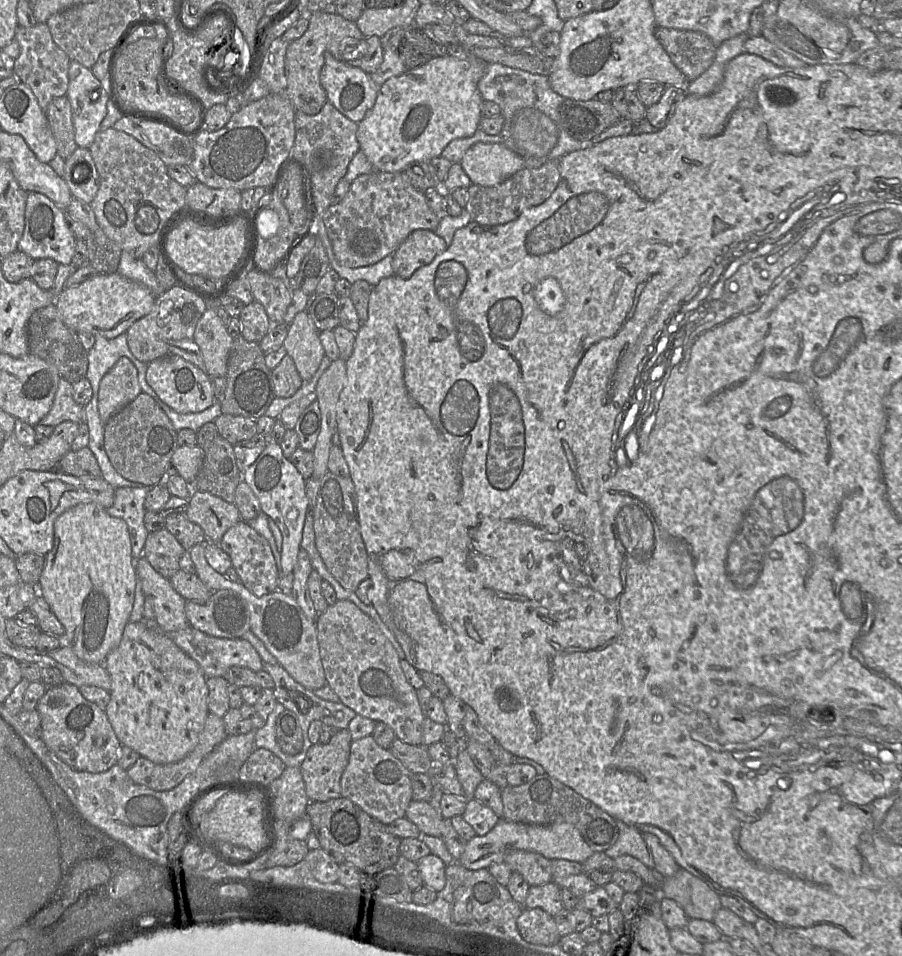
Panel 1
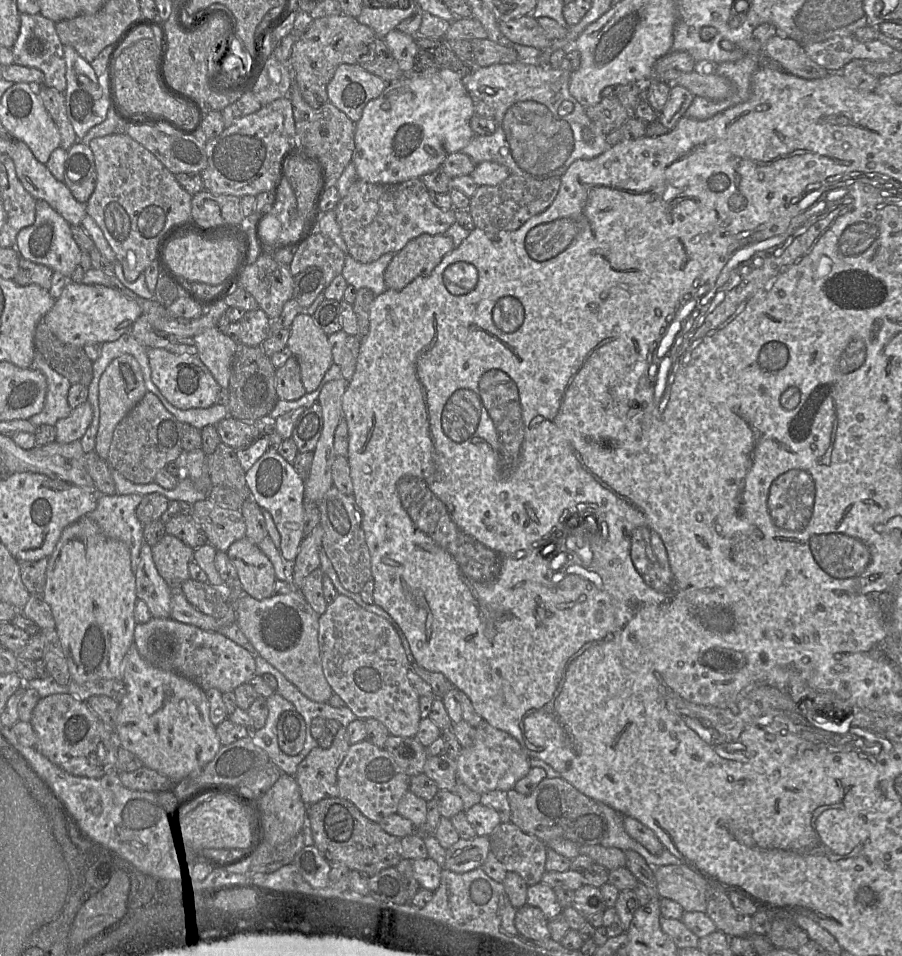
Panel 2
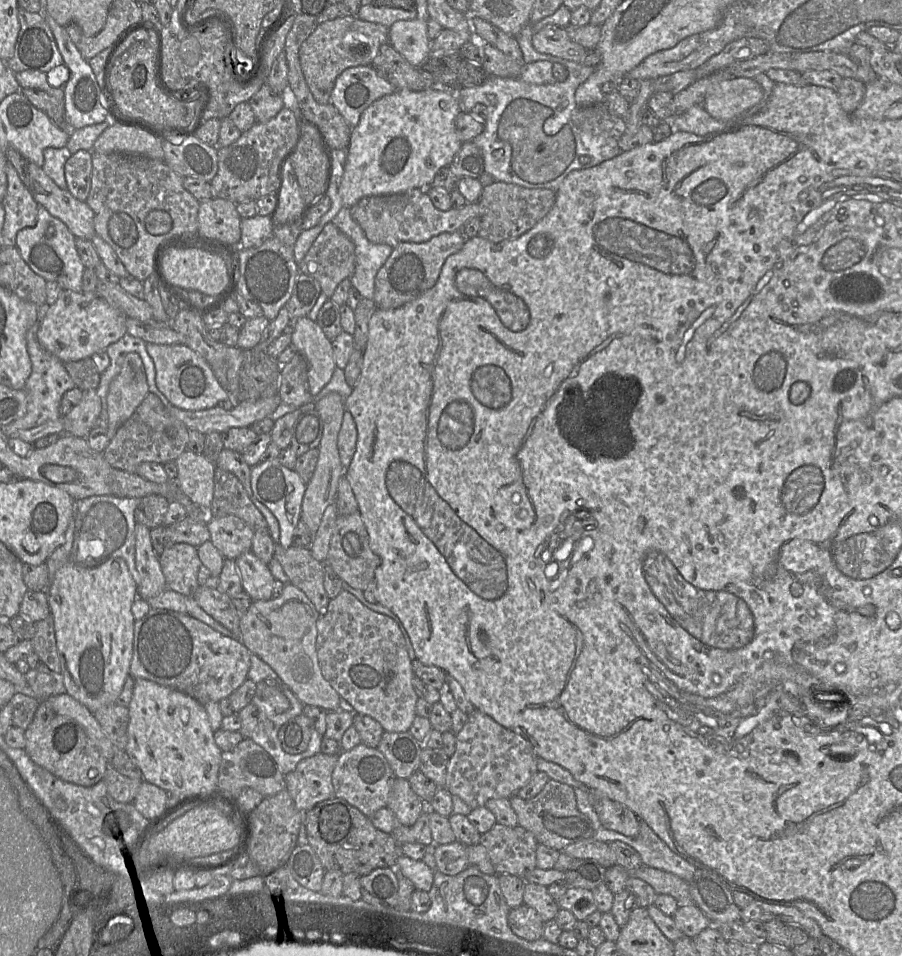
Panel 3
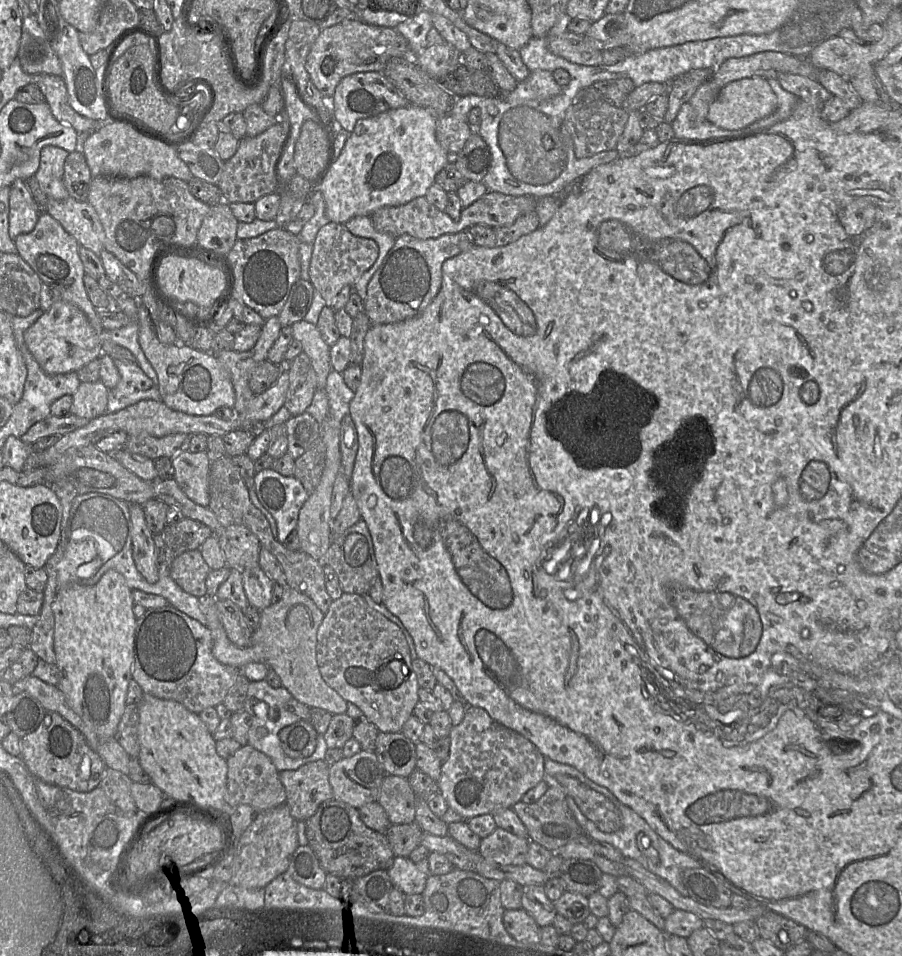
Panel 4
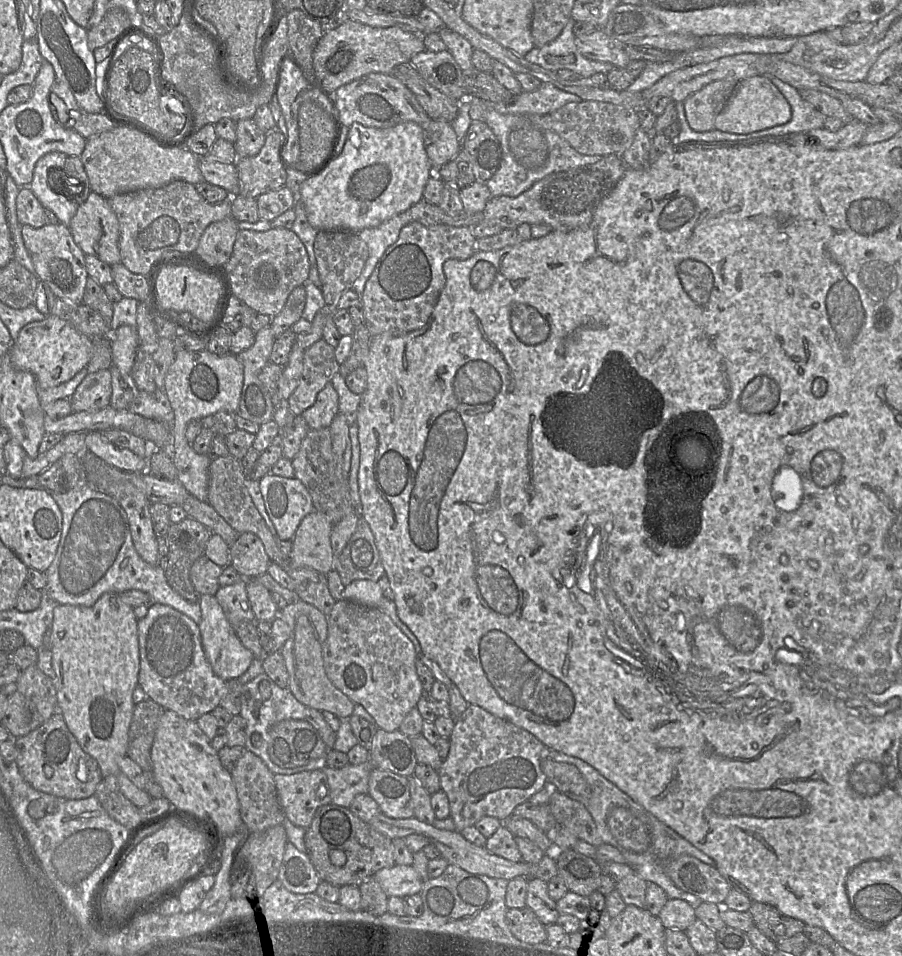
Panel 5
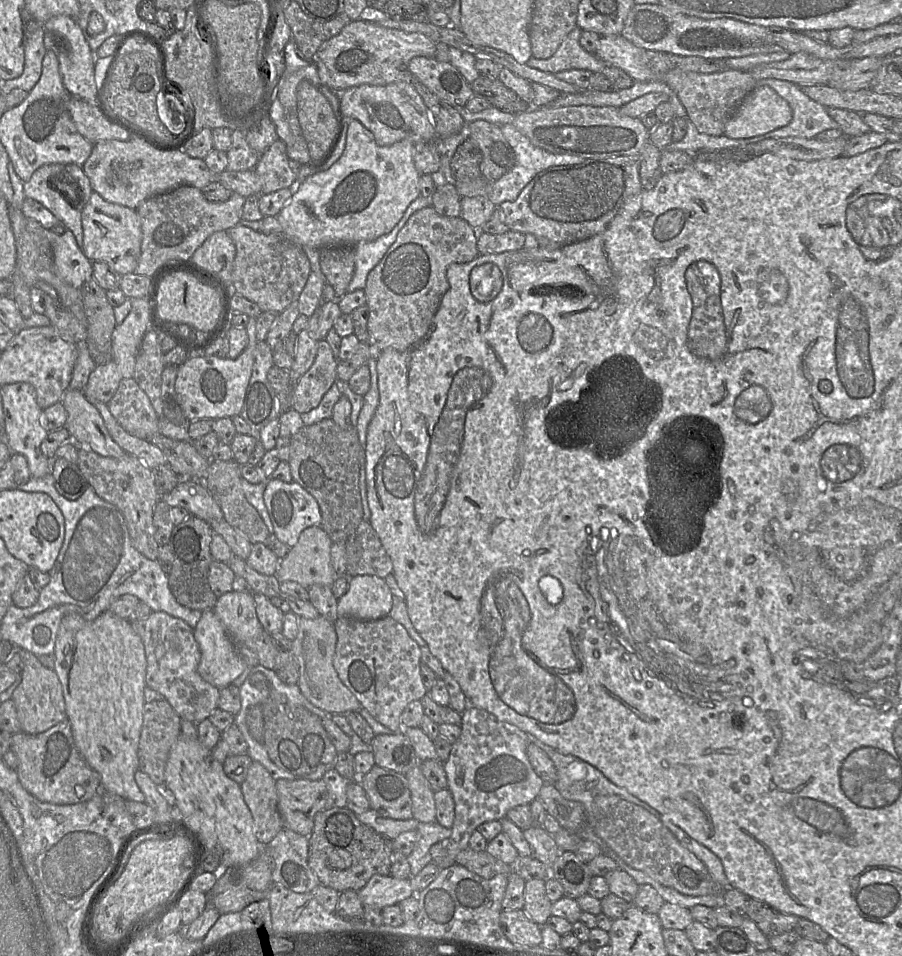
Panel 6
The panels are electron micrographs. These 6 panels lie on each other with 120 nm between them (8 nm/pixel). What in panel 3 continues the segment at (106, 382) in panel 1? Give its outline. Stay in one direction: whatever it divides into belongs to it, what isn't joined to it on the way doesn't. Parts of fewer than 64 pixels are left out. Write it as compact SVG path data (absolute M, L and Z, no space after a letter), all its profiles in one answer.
M135 352L126 354L119 373L109 384L106 397L107 436L110 439L133 414L148 392L145 369L140 356Z

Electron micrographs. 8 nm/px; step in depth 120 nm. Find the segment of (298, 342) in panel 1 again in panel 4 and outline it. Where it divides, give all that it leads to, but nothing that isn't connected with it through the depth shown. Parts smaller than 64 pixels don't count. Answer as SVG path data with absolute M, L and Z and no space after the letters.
M303 319L294 323L291 327L293 339L301 343L302 351L311 360L316 373L316 389L325 388L327 377L332 370L330 347L322 339L316 325Z

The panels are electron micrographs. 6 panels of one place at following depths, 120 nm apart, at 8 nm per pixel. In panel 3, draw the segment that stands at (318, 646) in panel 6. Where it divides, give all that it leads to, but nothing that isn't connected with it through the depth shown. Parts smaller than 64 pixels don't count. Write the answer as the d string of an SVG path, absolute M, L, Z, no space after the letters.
M291 583L285 585L284 590L276 599L268 601L253 601L247 612L241 616L240 631L237 639L248 650L267 663L278 675L303 705L312 705L325 711L341 710L339 708L340 695L323 677L318 661L316 639L319 612L306 594Z

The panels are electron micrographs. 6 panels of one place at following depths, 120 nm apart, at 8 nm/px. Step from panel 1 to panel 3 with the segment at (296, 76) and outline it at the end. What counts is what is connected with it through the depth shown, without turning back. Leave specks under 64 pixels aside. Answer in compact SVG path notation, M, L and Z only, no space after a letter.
M356 15L318 24L299 49L301 69L315 100L319 104L330 103L337 77L347 68L370 66L380 46L385 43L389 43L389 28L379 23L360 20Z

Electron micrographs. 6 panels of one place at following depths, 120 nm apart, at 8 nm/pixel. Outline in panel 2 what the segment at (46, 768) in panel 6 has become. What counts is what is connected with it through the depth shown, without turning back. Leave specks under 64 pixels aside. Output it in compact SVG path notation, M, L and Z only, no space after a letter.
M70 693L42 697L29 721L36 734L35 748L52 763L80 777L100 778L115 769L118 742L88 705Z

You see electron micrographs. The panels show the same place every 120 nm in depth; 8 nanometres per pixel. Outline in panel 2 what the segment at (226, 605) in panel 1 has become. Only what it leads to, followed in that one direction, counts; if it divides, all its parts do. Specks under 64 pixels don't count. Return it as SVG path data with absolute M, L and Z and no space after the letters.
M174 591L171 598L170 618L206 631L219 632L221 628L236 622L236 611L230 603L227 613L223 617L215 618L197 610L181 591Z

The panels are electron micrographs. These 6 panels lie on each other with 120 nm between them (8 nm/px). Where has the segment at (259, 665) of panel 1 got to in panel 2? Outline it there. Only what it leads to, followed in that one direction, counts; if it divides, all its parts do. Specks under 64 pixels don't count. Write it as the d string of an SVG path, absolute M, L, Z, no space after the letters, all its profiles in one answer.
M152 617L146 623L137 623L134 644L147 663L183 676L205 692L211 688L222 693L234 691L239 685L249 683L255 675L255 658L245 648L219 632L206 631L172 618Z

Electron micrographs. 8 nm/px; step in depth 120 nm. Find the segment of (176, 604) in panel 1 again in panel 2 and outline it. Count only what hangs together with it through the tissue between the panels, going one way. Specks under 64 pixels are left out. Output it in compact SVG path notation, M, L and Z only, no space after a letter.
M142 543L135 571L136 596L143 600L154 618L170 618L173 590L160 576L153 561L151 546Z

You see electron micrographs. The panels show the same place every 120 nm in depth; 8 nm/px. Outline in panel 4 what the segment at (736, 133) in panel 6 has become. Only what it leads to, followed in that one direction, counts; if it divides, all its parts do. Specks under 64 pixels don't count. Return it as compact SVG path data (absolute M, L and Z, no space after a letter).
M752 76L726 84L711 103L707 115L714 125L726 130L742 130L775 112L777 97L766 78Z

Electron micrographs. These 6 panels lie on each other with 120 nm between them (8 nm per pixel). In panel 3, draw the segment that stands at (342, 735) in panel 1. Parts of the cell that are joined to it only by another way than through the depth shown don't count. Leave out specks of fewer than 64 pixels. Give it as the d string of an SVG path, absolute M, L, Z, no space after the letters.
M319 752L302 759L293 771L285 774L285 789L298 810L308 811L319 802L336 797L332 773L337 761L338 754Z

